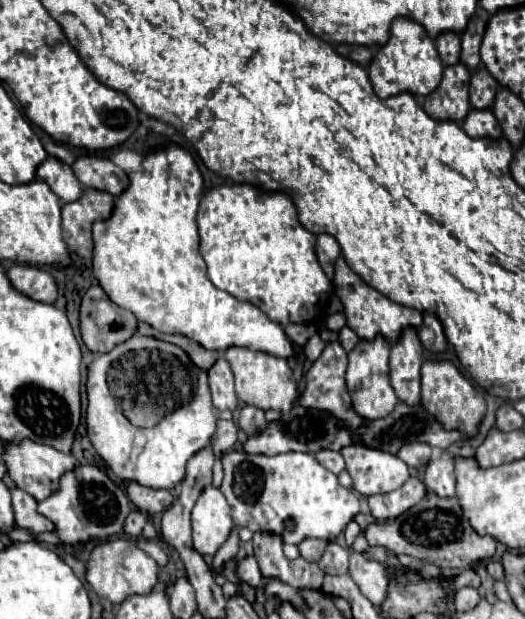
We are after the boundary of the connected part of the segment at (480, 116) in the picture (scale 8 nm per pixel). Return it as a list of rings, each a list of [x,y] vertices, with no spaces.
[[[472,109],[468,113],[468,117],[464,119],[462,127],[472,139],[498,139],[498,137],[502,137],[502,129],[490,109],[482,109],[482,111]]]

